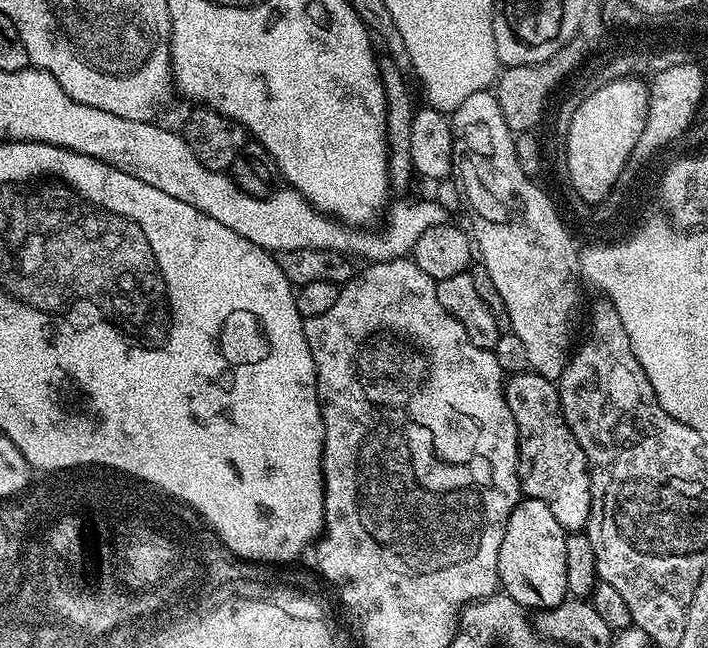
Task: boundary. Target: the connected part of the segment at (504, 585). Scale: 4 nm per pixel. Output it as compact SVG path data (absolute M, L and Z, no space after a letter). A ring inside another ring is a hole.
M521 499L506 522L506 534L502 534L502 546L498 550L498 578L503 595L513 604L525 610L554 608L564 602L569 595L566 574L566 542L564 527L554 518L546 502Z

